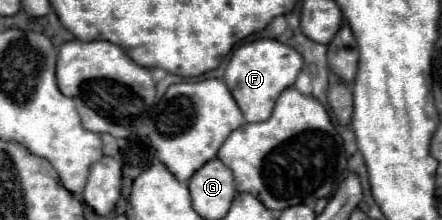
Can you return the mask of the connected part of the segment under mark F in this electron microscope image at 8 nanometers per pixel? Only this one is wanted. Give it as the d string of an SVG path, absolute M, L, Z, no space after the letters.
M256 39L250 43L242 43L230 57L226 71L224 71L224 83L228 85L232 97L236 99L238 107L244 113L244 119L248 123L264 121L268 115L272 115L272 107L280 95L280 91L294 85L298 73L302 69L302 55L276 41L276 39Z

